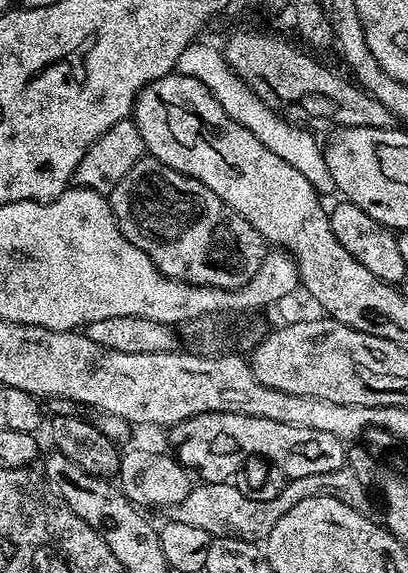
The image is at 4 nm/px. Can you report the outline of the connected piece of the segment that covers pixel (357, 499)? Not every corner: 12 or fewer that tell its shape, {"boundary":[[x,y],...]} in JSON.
{"boundary":[[352,466],[288,480],[252,499],[232,482],[198,482],[169,519],[218,539],[260,544],[307,497],[335,497],[381,523]]}

